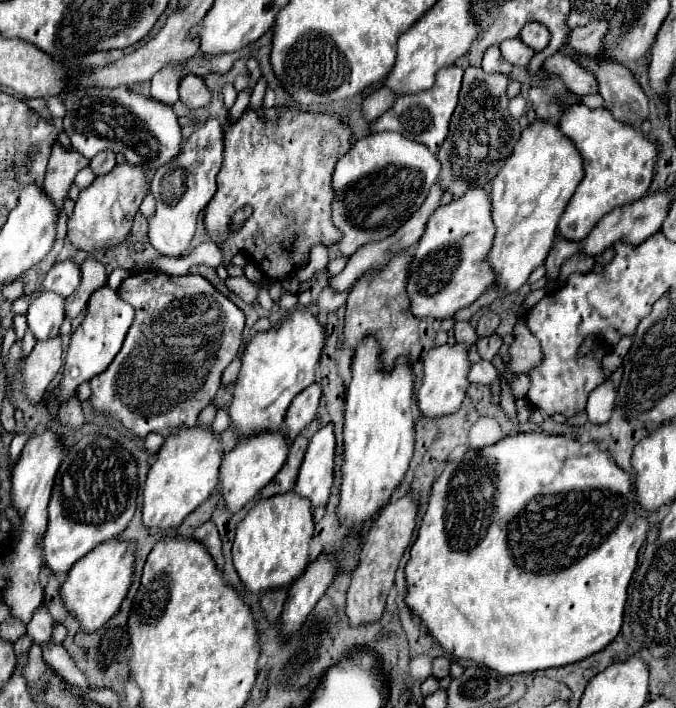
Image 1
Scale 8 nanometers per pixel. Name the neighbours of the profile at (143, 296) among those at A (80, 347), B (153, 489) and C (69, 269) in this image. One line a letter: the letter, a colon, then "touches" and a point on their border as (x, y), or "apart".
A: touches (125, 335)
B: touches (180, 429)
C: apart

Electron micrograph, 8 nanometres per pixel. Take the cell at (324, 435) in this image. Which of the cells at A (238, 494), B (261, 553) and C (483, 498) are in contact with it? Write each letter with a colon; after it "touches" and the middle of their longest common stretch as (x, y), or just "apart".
A: apart
B: touches (303, 498)
C: apart

